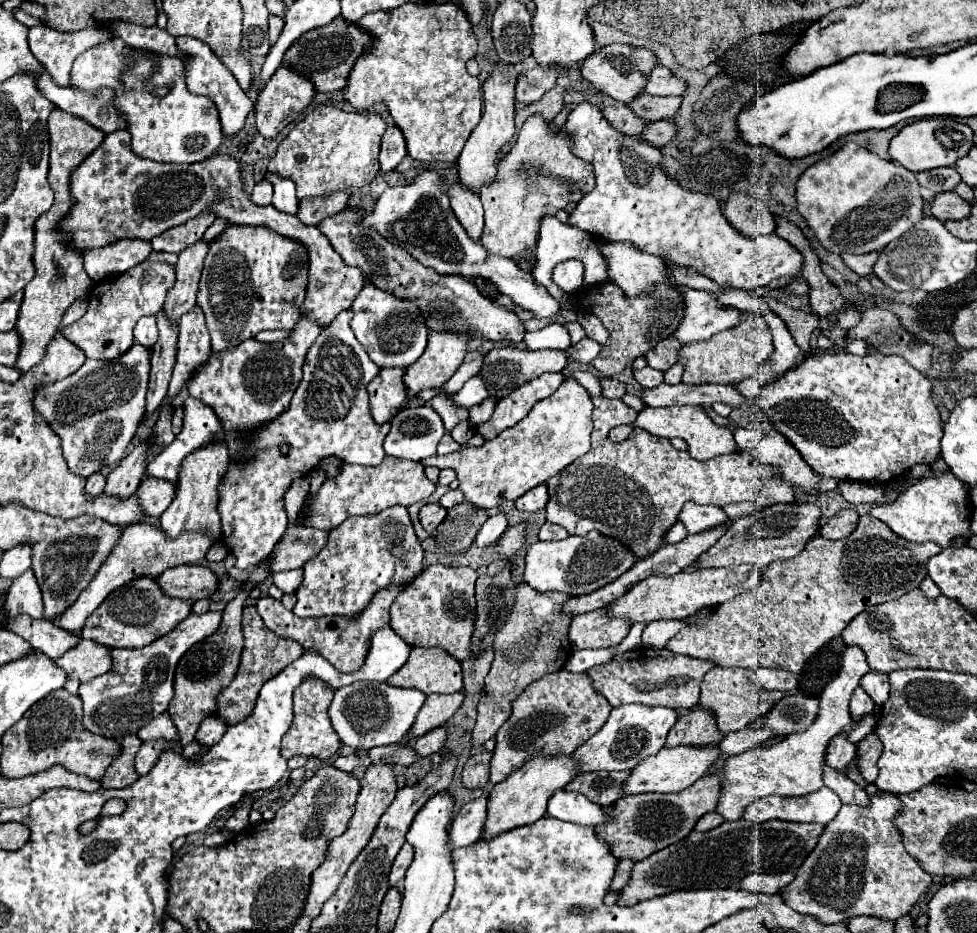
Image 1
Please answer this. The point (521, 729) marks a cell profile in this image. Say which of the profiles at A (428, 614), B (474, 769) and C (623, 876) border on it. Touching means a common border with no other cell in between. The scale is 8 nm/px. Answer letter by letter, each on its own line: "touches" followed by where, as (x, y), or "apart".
A: apart
B: touches (489, 768)
C: apart

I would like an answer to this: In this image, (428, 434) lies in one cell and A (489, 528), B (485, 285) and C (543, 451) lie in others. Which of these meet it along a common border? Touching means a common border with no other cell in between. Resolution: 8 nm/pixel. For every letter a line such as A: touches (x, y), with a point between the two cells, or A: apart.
A: apart
B: apart
C: touches (428, 457)

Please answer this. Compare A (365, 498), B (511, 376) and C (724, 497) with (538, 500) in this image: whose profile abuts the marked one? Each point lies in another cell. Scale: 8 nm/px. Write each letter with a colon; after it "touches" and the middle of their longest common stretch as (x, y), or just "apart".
A: apart
B: apart
C: touches (548, 495)

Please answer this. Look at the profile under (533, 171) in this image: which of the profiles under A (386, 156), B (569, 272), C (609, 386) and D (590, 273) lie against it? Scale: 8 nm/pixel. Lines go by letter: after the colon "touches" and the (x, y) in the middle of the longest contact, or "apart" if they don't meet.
A: apart
B: apart
C: apart
D: touches (539, 229)

